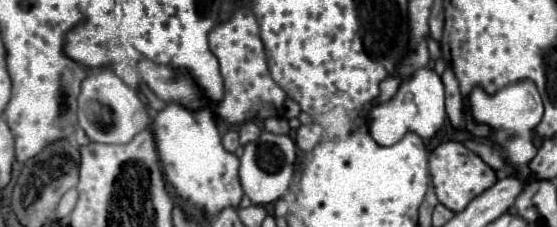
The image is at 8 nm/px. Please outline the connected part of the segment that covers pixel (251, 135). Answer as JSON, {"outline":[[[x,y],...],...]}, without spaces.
{"outline":[[[243,123],[239,127],[239,143],[247,145],[249,141],[255,141],[261,135],[261,127],[257,123]]]}

